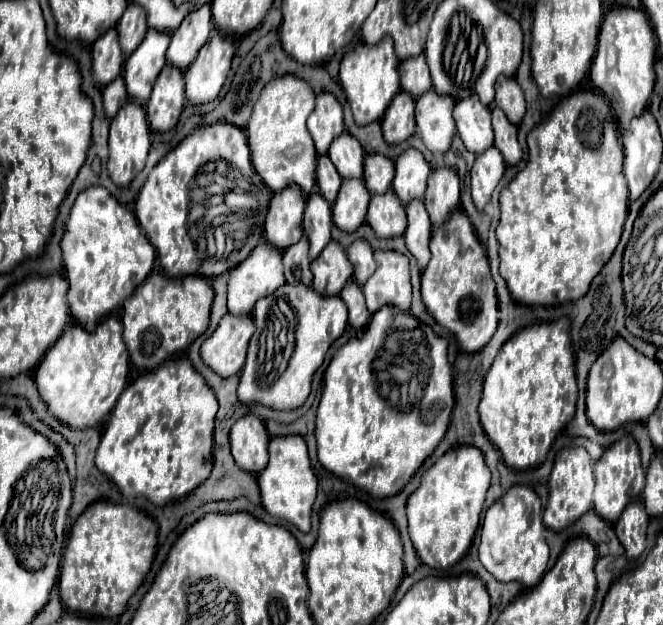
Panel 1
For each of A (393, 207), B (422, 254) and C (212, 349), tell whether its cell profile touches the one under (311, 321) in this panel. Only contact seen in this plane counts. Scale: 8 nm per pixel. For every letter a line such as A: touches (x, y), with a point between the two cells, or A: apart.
A: apart
B: apart
C: touches (249, 342)

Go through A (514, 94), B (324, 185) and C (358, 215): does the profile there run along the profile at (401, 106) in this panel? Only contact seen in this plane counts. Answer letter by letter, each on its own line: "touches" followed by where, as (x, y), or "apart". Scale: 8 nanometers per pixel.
A: apart
B: apart
C: apart

